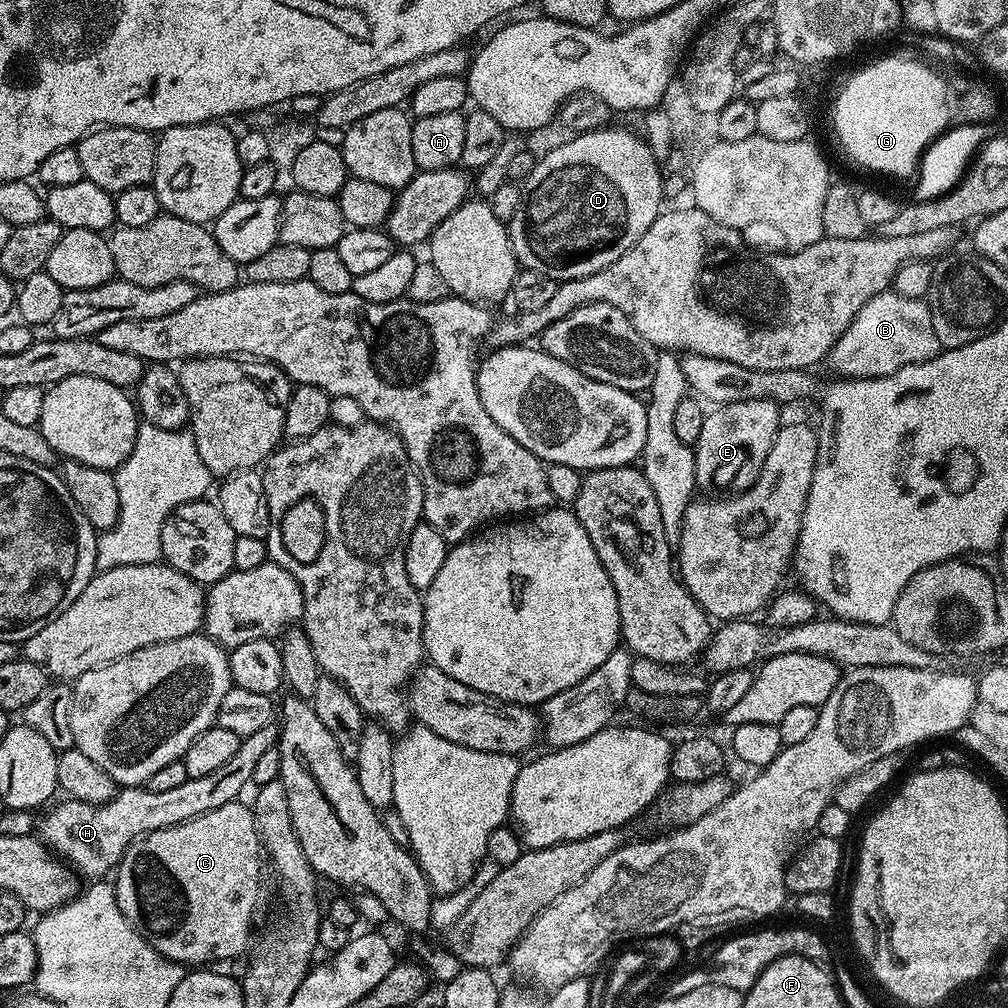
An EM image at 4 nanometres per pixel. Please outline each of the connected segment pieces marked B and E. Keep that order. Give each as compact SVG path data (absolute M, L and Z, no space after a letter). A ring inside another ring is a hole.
M889 290L870 298L870 302L858 310L854 322L846 326L842 338L838 338L832 348L830 361L837 377L861 380L889 376L894 370L902 370L902 366L926 362L940 351L927 299L906 298Z
M770 399L736 401L713 407L704 417L694 446L697 485L701 489L732 487L733 493L754 486L766 462L766 454L770 454L776 431L782 426L780 411L781 405Z

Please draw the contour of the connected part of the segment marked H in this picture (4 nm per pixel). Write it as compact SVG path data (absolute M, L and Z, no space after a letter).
M269 726L258 730L258 734L243 737L237 752L230 762L203 778L188 778L182 786L171 790L150 790L147 786L124 786L117 791L114 798L105 804L78 802L67 798L61 799L57 808L47 809L48 817L39 821L38 836L55 855L63 858L81 877L104 878L119 864L124 851L138 838L154 830L178 826L198 818L218 806L226 806L237 799L244 787L252 784L254 765L262 753L277 747L278 732Z

